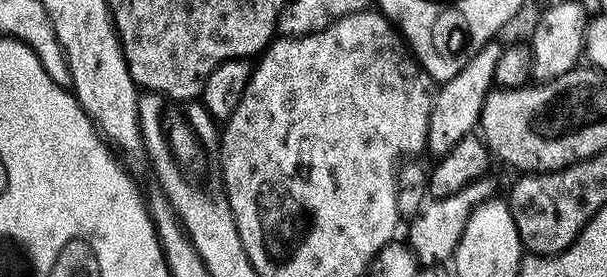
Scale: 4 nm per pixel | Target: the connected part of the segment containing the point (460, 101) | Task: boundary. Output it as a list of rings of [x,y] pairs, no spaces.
[[[499,42],[485,45],[480,52],[472,56],[471,61],[460,72],[453,74],[453,78],[438,85],[431,102],[427,131],[426,151],[432,152],[432,157],[445,155],[450,148],[457,146],[457,142],[461,142],[461,138],[476,131],[483,103],[495,82],[493,69],[497,67],[497,58],[501,58],[503,47],[504,45]]]

